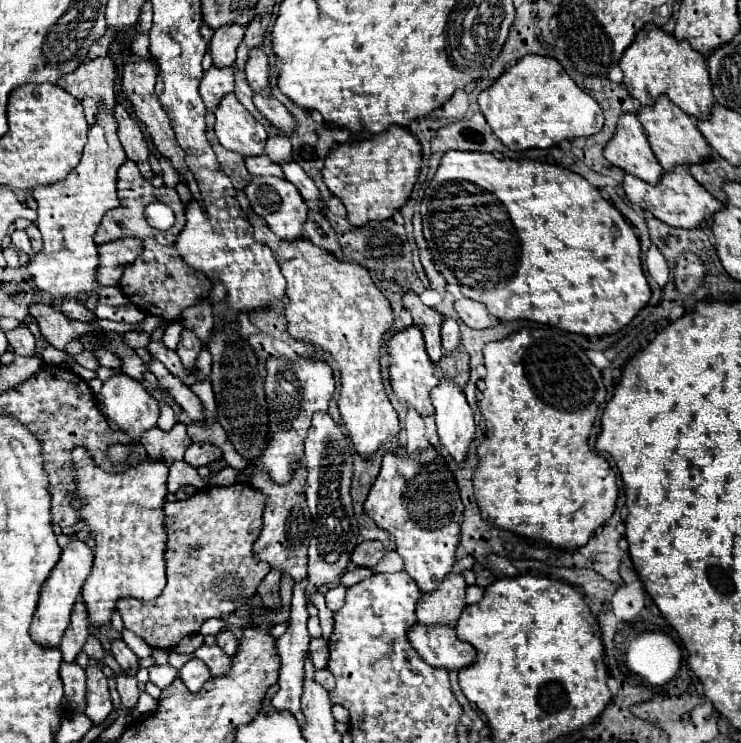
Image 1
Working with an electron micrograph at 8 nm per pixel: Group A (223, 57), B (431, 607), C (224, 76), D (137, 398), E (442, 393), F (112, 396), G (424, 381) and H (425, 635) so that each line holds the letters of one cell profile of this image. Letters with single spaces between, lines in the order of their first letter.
A
B
C
D F
E
G
H

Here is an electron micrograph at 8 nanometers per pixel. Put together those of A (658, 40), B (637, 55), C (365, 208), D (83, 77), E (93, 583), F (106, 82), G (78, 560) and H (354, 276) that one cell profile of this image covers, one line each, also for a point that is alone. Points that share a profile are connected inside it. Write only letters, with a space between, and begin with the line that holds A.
A B
C
D F
E
G
H

